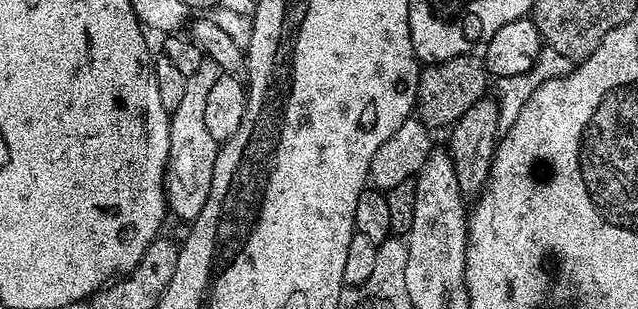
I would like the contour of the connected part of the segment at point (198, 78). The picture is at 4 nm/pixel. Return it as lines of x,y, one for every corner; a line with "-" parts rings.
204,57
201,68
193,72
193,76
187,78
185,93
177,104
177,108
170,111
171,127
169,128
169,156
167,157
167,175
163,178
163,189
167,196
167,208
172,215
184,218
187,224
195,221
201,208
205,208
205,200
209,200
209,188
213,184
213,164
219,155
220,143
213,140
205,125
205,100
209,91
213,89
213,83
219,79
221,71
215,59

